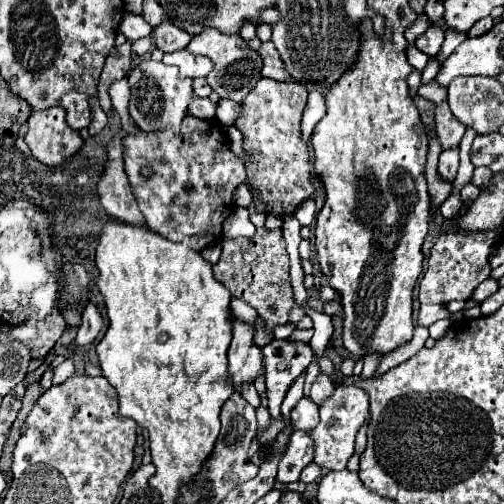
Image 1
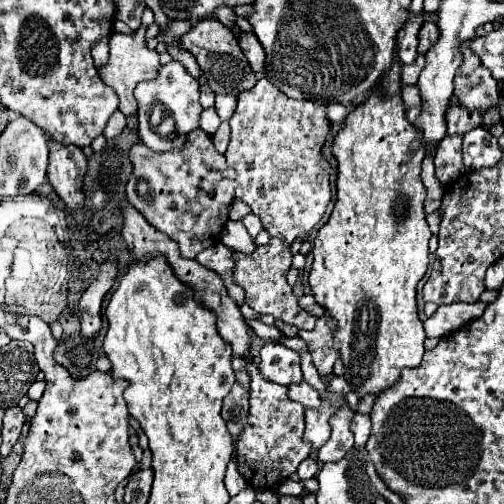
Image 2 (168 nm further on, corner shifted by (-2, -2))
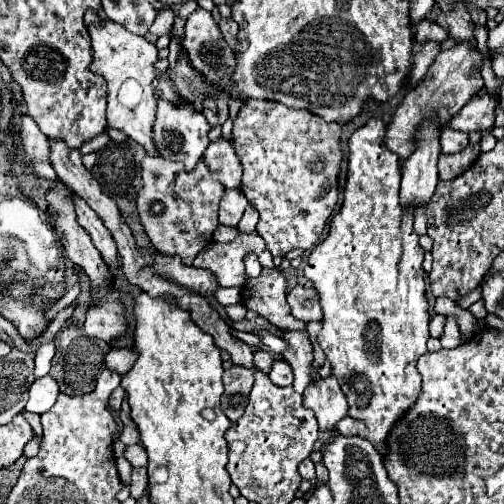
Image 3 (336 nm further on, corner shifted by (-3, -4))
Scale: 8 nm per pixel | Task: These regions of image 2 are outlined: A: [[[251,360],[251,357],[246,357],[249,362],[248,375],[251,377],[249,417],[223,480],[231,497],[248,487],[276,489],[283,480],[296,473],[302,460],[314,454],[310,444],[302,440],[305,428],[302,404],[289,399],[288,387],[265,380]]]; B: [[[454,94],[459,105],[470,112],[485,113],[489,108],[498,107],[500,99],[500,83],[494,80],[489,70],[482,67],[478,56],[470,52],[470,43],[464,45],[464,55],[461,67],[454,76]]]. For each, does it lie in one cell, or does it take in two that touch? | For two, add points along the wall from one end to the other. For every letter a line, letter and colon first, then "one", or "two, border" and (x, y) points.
A: two, border (235, 454), (237, 470), (250, 486)
B: one

